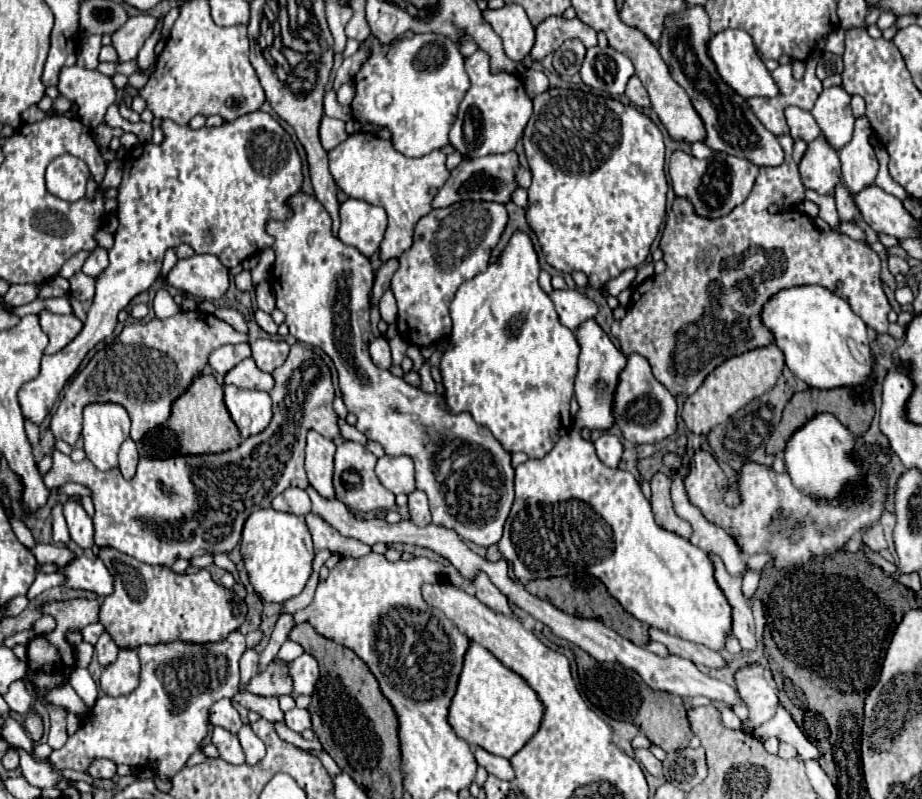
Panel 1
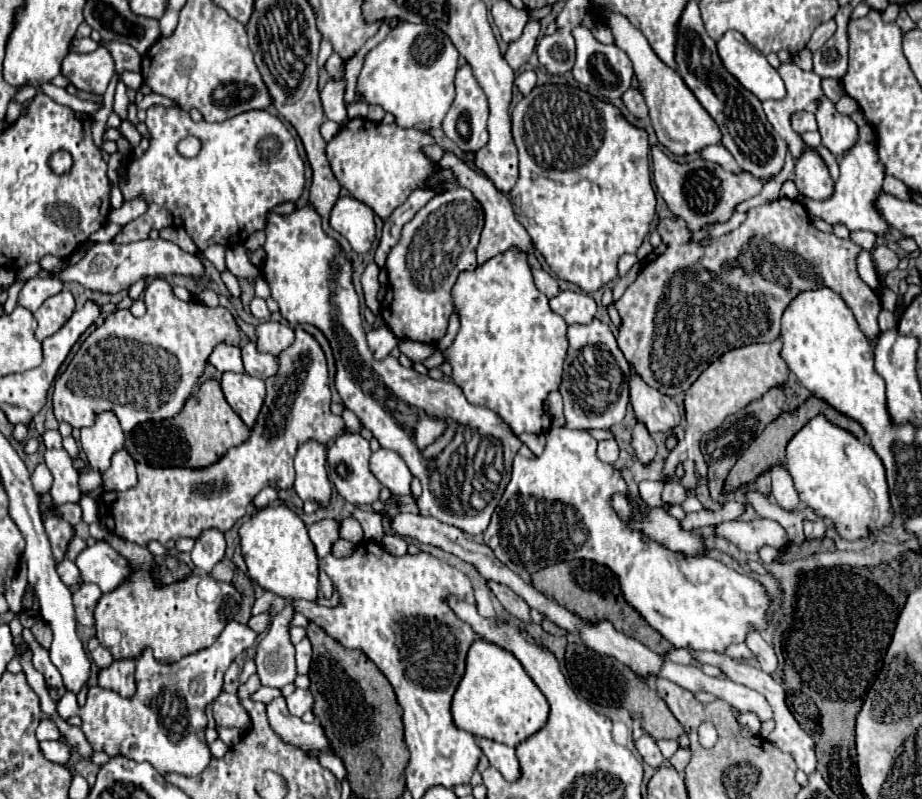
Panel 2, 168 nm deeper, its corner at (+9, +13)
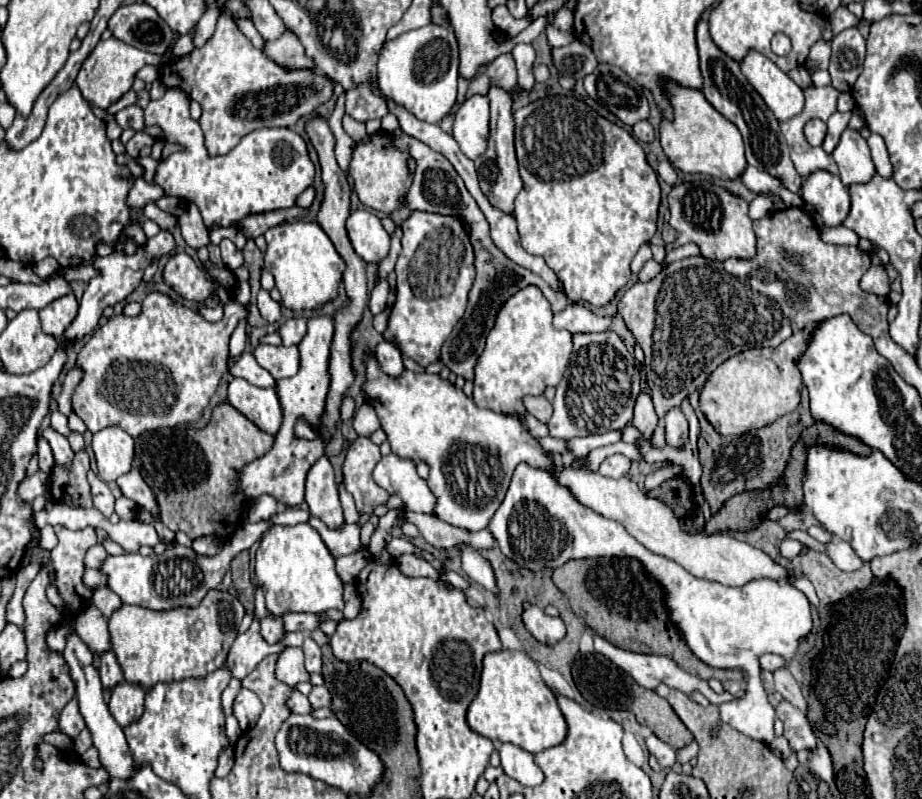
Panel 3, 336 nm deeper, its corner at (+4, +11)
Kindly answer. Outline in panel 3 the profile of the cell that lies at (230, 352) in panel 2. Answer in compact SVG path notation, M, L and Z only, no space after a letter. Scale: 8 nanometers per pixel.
M243 353L233 365L231 365L231 375L233 377L241 377L245 381L249 381L251 385L257 387L275 387L275 379L271 377L271 373L267 373L267 369L263 369L257 361L253 353Z

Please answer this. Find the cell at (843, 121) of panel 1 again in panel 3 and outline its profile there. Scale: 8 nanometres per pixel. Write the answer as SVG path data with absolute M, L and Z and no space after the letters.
M853 129L843 131L841 141L833 151L833 159L839 167L839 177L845 187L867 183L877 173L867 141Z

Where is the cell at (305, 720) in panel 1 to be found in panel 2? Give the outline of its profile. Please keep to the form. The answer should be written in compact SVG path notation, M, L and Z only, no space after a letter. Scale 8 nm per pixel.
M296 689L290 697L286 697L286 705L288 705L288 711L296 717L302 717L306 711L312 709L312 695L308 689Z

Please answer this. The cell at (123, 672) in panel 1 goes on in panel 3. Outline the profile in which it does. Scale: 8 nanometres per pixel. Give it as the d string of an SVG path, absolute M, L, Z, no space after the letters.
M119 683L111 691L111 701L109 701L109 711L113 713L115 721L121 727L127 727L135 723L143 715L143 701L145 701L145 691L139 685L131 683Z

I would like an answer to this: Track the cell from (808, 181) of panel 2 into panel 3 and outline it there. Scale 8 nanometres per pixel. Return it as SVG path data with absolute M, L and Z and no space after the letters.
M815 171L803 183L803 201L809 203L823 219L827 227L839 227L849 209L849 191L837 175L827 171Z

